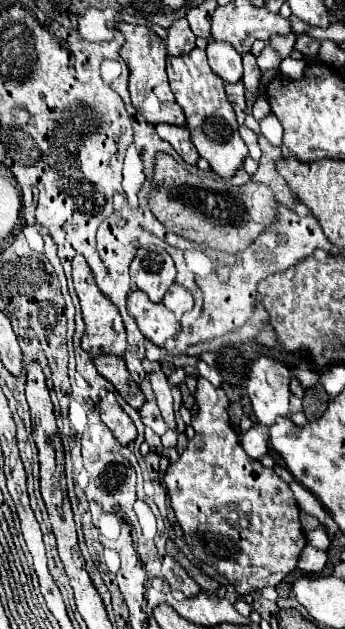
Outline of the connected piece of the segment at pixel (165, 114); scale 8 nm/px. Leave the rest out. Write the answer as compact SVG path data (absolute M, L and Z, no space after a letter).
M119 22L115 24L115 28L121 30L121 34L125 36L119 56L129 68L129 92L131 92L131 100L137 112L143 114L143 118L149 124L165 122L165 124L185 126L185 114L181 106L175 102L175 96L169 88L167 74L165 74L165 56L167 56L165 42L147 26L133 26L127 22Z

